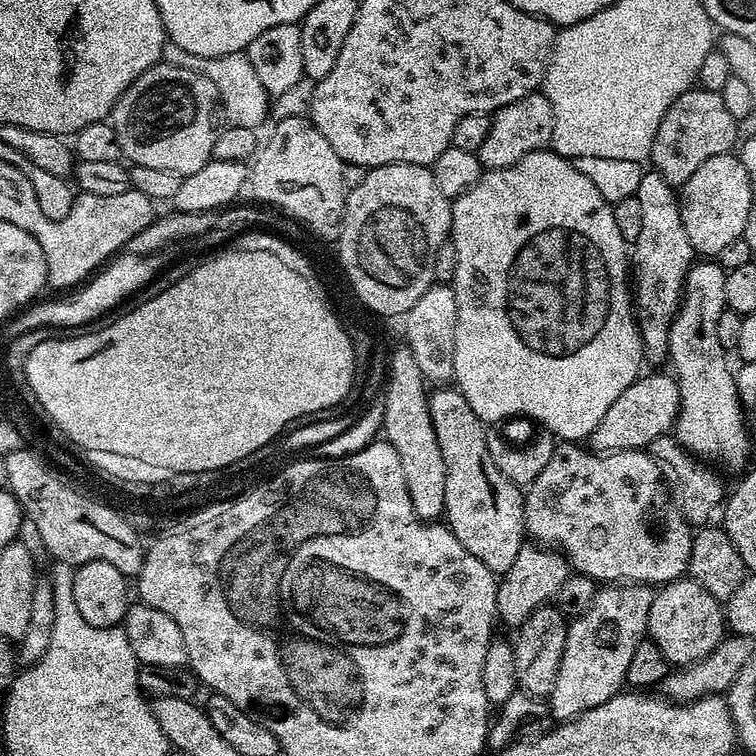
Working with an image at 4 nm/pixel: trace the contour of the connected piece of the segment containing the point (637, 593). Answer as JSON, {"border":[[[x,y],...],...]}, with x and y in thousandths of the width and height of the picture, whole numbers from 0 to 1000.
{"border":[[[854,772],[799,775],[776,807],[753,824],[737,897],[722,926],[731,954],[758,952],[775,939],[786,939],[786,934],[796,934],[827,909],[828,881],[833,881],[839,860],[844,860],[857,835],[864,787],[864,779]]]}

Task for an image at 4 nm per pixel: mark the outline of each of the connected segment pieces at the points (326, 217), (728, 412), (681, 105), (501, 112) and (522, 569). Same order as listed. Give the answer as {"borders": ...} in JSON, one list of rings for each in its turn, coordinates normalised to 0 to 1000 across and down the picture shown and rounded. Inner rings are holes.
{"borders":[[[[386,155],[364,160],[365,171],[354,180],[354,187],[348,187],[347,194],[340,200],[331,217],[331,254],[340,266],[345,263],[361,265],[376,271],[392,286],[407,291],[415,306],[423,312],[443,312],[444,298],[452,278],[450,267],[458,258],[458,242],[455,243],[455,213],[442,204],[442,197],[431,183],[426,183],[426,172],[421,172],[413,164],[411,157],[403,155]]],[[[921,347],[911,358],[910,369],[905,372],[899,410],[894,414],[894,423],[884,443],[882,475],[889,476],[888,491],[893,496],[894,509],[899,517],[899,546],[894,549],[892,575],[905,594],[933,611],[940,611],[954,620],[979,618],[983,620],[991,612],[989,597],[995,593],[993,585],[989,583],[991,557],[987,554],[984,536],[979,533],[979,517],[974,513],[971,487],[963,483],[964,467],[955,458],[955,452],[950,452],[950,421],[960,411],[958,362],[959,358],[951,348]]],[[[917,114],[889,136],[886,146],[881,146],[870,167],[870,177],[865,177],[861,221],[881,235],[884,243],[903,246],[913,230],[934,214],[934,209],[950,209],[950,204],[968,201],[975,194],[974,169],[976,160],[960,147],[952,123]]],[[[710,119],[696,130],[685,130],[685,135],[675,135],[669,140],[649,149],[651,160],[638,193],[628,201],[636,224],[664,225],[669,220],[680,220],[680,214],[690,214],[696,204],[718,201],[729,192],[733,177],[733,146],[720,127]]],[[[694,717],[685,728],[685,738],[680,738],[680,749],[660,763],[656,774],[656,815],[677,833],[701,817],[701,812],[713,803],[734,795],[738,780],[743,780],[743,770],[754,761],[754,747],[739,729],[708,717]]]]}

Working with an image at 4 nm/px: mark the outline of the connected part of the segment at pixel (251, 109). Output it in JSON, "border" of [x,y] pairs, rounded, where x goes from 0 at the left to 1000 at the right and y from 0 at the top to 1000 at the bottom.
{"border":[[[226,56],[218,57],[216,83],[229,85],[246,93],[266,95],[283,114],[291,126],[294,153],[308,169],[343,171],[343,164],[357,153],[357,126],[351,114],[341,106],[336,90],[323,69],[299,71],[288,77],[267,77],[262,71],[251,71],[251,66],[241,66],[241,61]]]}

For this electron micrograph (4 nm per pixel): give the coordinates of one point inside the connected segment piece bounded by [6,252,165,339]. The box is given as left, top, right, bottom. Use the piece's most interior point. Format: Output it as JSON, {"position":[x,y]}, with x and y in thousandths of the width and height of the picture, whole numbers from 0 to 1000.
{"position":[167,362]}

